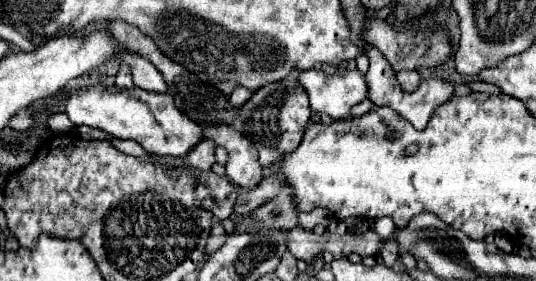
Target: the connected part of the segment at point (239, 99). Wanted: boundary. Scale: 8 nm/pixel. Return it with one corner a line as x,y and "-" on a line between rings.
236,86
234,92
232,92
232,96
230,96
230,104
232,104
234,108
238,108
238,106
242,106
250,96
252,96
252,92
248,92
248,88

